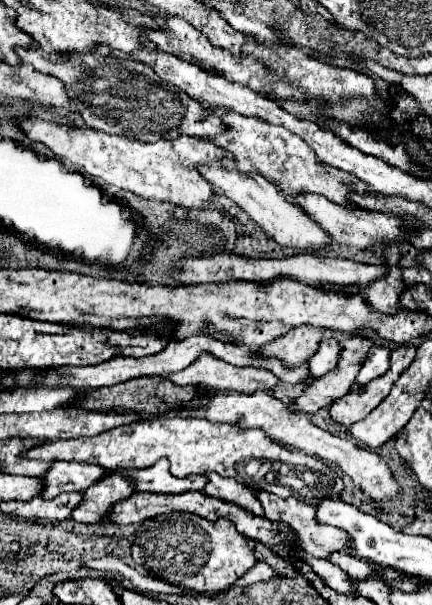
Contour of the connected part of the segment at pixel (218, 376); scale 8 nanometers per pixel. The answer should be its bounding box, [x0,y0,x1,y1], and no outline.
[165,352,279,394]

